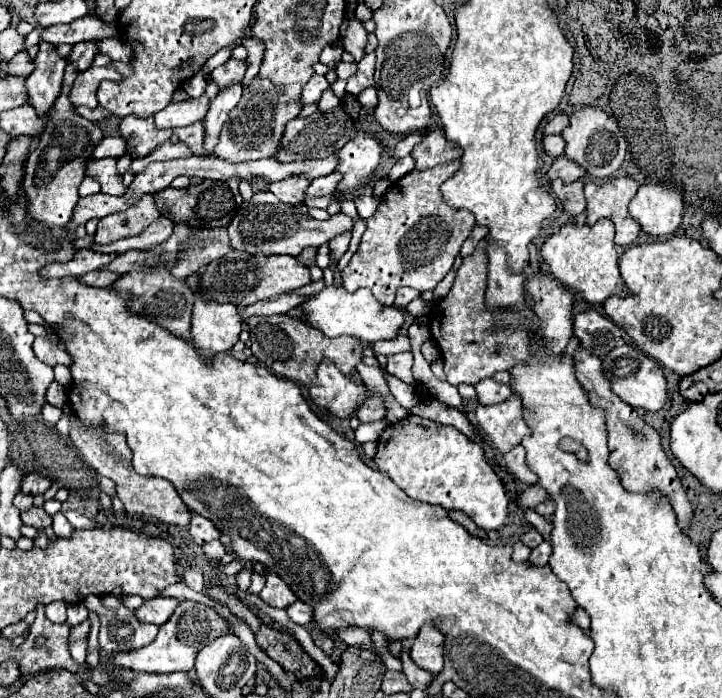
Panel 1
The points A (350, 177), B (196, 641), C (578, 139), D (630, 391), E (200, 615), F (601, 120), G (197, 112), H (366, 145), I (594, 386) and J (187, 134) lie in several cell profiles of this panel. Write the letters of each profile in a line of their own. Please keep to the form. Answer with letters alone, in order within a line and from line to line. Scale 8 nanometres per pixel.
A H
B E
C F
D
G
I
J

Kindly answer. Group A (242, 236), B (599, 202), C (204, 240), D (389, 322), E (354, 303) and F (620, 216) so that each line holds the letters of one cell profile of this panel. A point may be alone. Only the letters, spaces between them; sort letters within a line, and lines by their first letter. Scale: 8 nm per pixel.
A
B F
C
D E

